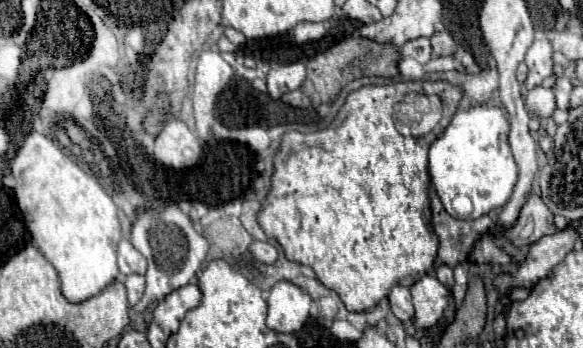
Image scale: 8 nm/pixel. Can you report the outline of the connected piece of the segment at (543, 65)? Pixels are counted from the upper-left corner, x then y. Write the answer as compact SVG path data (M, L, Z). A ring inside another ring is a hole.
M538 39L526 53L526 65L530 75L526 79L526 89L532 89L544 81L544 77L552 75L552 43L548 39Z

